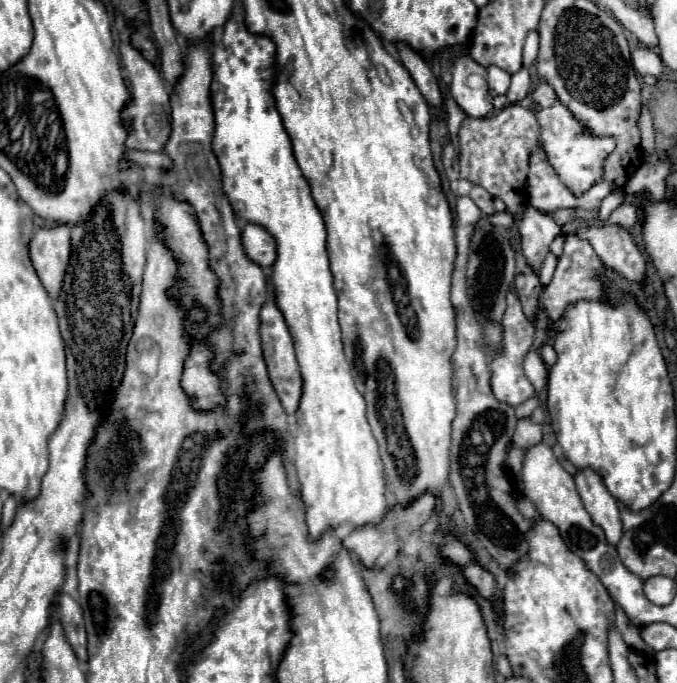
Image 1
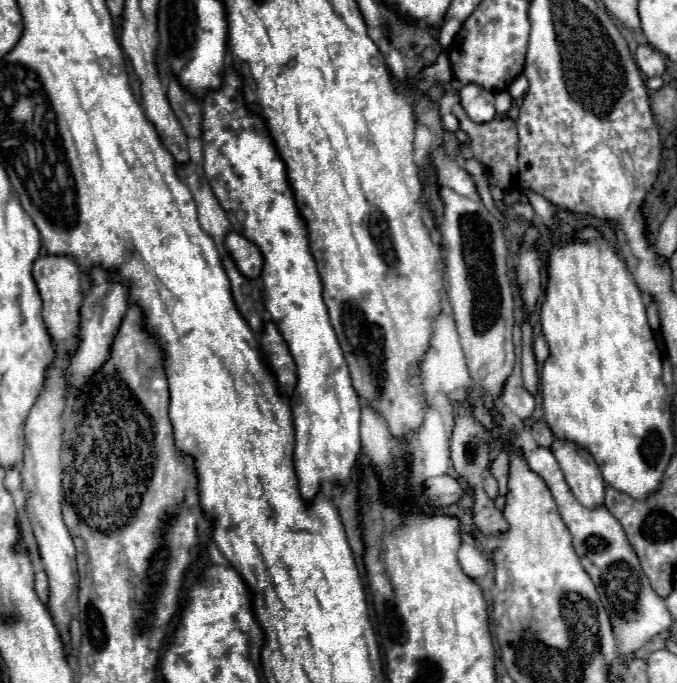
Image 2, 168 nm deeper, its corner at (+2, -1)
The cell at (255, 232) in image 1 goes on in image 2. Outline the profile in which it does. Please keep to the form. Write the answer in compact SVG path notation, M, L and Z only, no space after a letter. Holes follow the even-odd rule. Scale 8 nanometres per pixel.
M228 233L224 241L224 249L234 259L234 265L240 269L240 273L248 279L258 279L262 273L262 255L256 245L252 245L246 237L240 233Z

